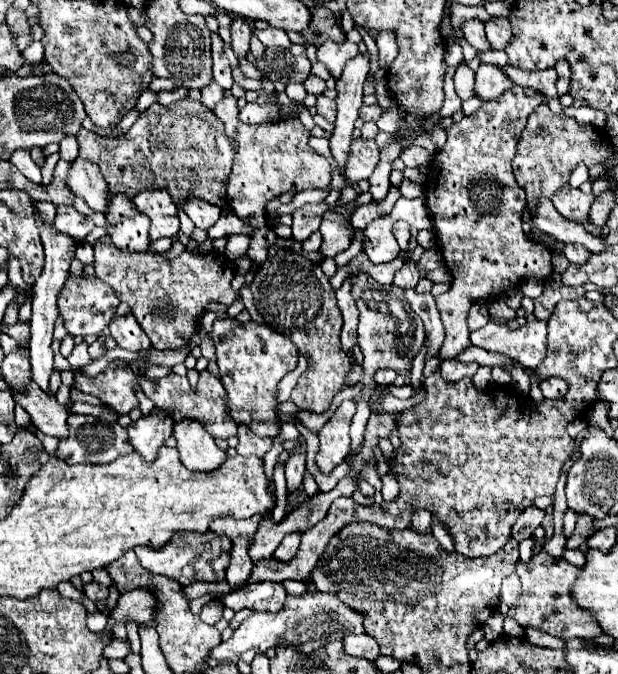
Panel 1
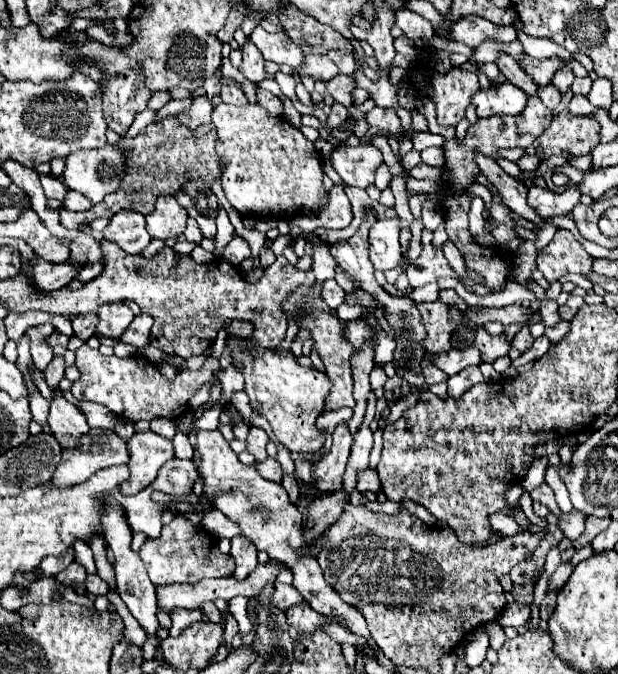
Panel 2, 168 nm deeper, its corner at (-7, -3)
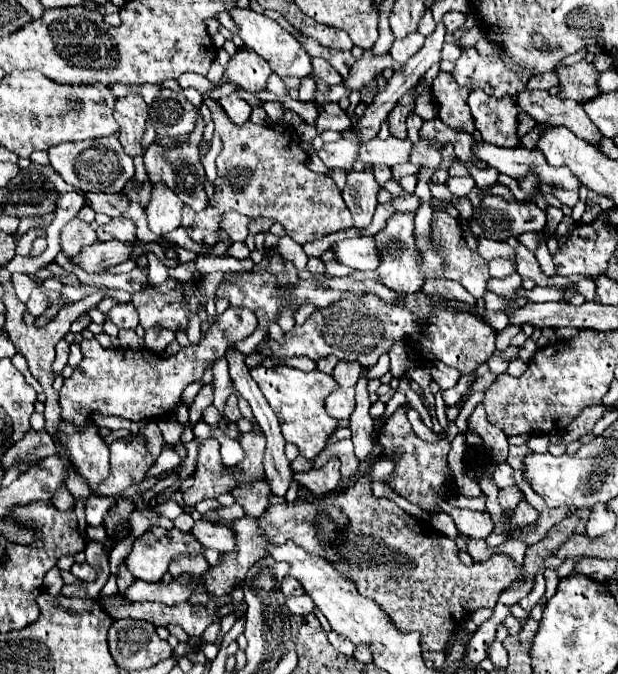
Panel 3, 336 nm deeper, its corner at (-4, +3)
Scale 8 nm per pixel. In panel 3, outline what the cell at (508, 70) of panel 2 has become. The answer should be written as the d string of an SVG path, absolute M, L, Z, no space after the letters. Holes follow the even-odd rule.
M520 91L518 95L518 107L528 113L536 123L546 125L566 125L570 131L574 131L580 139L598 145L602 139L602 133L598 127L590 121L582 105L576 101L560 101L558 97L550 95L548 91Z

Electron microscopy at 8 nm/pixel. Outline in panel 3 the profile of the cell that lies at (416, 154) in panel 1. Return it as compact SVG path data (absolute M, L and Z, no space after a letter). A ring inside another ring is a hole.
M374 139L366 145L360 145L360 151L358 151L358 161L362 163L372 163L372 165L388 165L388 167L394 167L398 163L406 163L408 157L410 157L410 149L412 149L412 143L408 139L400 141L400 139Z

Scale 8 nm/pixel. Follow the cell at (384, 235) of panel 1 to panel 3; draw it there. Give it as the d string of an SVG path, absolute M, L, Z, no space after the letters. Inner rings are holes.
M354 237L336 241L332 243L332 251L336 261L350 269L370 271L380 265L380 253L378 249L374 249L374 237Z

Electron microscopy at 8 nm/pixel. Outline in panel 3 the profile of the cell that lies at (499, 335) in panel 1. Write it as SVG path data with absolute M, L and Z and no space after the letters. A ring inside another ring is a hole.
M344 293L340 301L316 309L304 325L294 325L288 333L284 333L284 339L278 343L270 337L266 337L266 347L260 349L258 353L262 357L294 357L294 355L306 355L314 361L324 359L326 355L336 355L338 359L346 361L358 361L360 365L374 365L376 357L382 353L388 353L394 343L398 341L410 341L410 347L416 347L418 353L422 353L428 361L442 361L450 367L456 367L460 373L472 373L476 371L478 365L486 363L490 355L494 353L494 337L496 331L484 323L482 317L468 313L468 311L458 311L452 307L444 307L446 299L432 295L430 303L432 311L426 319L426 323L402 307L402 303L386 303L378 295L366 293Z

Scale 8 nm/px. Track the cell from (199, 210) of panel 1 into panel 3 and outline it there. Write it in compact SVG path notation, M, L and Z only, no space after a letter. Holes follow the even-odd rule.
M184 89L182 91L184 97L196 107L198 111L198 127L194 129L194 133L188 137L188 141L176 145L176 147L162 147L158 143L150 143L150 147L146 149L144 153L144 165L146 165L146 171L148 171L148 179L150 183L166 183L172 191L176 191L176 195L186 203L190 205L196 213L206 209L206 191L204 191L204 179L206 179L206 173L204 173L204 167L200 163L200 149L198 149L198 143L202 139L202 133L204 133L204 119L202 119L202 113L200 113L200 103L202 103L202 95L196 91L196 89Z

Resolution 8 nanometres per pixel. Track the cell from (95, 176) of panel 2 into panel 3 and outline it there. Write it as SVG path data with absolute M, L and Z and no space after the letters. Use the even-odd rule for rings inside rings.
M116 137L86 139L86 141L66 141L48 149L50 165L54 171L70 185L90 193L120 193L124 185L134 175L132 157L128 157Z

